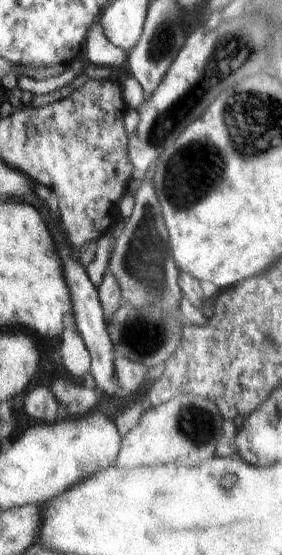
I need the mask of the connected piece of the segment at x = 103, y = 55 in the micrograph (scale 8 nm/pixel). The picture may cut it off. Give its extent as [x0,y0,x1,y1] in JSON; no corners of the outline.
[82,22,128,70]

